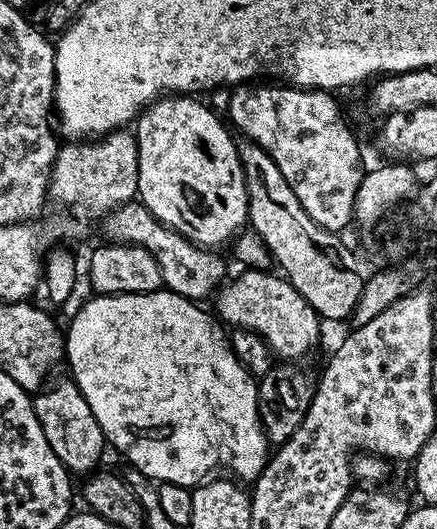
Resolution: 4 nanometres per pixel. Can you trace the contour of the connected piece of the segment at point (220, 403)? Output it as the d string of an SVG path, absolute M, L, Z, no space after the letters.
M160 290L145 294L121 294L120 296L95 294L90 298L92 300L87 300L80 306L79 313L71 320L71 325L65 328L65 364L71 367L70 379L74 380L75 385L81 390L85 402L89 402L89 410L93 410L93 418L97 418L106 443L110 447L112 444L121 455L127 456L126 463L130 467L145 474L148 480L159 484L176 484L182 488L194 489L214 473L211 471L218 464L223 468L228 468L232 472L228 472L232 477L243 482L254 482L263 472L269 459L267 435L263 433L263 426L259 423L259 385L256 377L250 376L245 366L241 366L241 362L233 354L224 325L210 311L207 313L196 301L186 300L176 292Z

